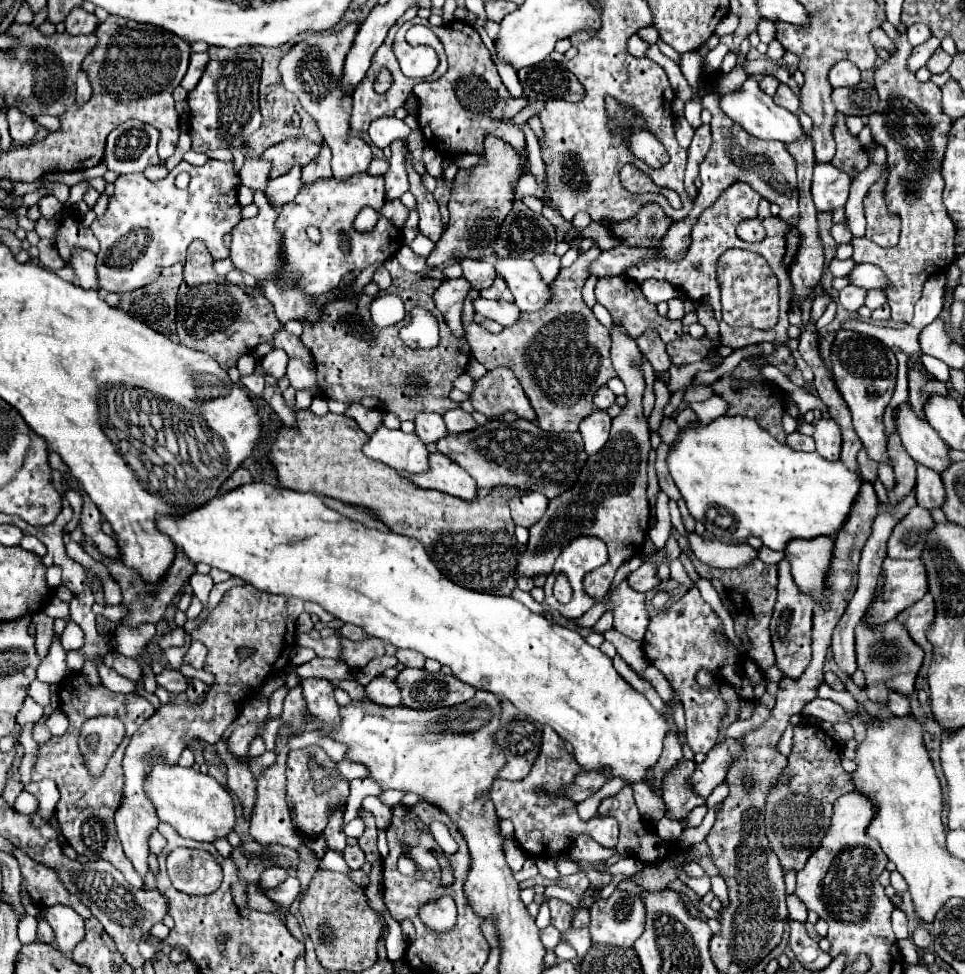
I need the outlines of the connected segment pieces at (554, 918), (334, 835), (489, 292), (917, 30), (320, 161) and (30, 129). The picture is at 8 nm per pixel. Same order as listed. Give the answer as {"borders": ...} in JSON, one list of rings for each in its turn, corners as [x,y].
{"borders":[[[[554,898],[547,899],[547,905],[551,909],[551,925],[559,931],[567,931],[573,923],[573,907]]],[[[341,803],[337,809],[331,811],[331,819],[323,831],[327,845],[339,851],[345,847],[345,839],[347,839],[343,833],[343,813],[345,813],[345,803]]],[[[497,279],[495,283],[493,283],[493,287],[489,287],[489,289],[485,289],[485,291],[481,291],[481,295],[483,297],[493,297],[493,299],[505,299],[505,301],[513,301],[513,297],[511,297],[511,293],[509,293],[509,289],[507,289],[507,285],[505,285],[505,281],[503,279]]],[[[911,25],[907,29],[907,37],[913,45],[921,45],[923,41],[927,41],[931,37],[931,31],[929,31],[927,25]]],[[[323,143],[319,157],[313,163],[309,163],[307,167],[303,167],[301,181],[303,181],[303,185],[311,185],[319,179],[331,179],[331,177],[333,177],[333,173],[331,173],[331,151],[329,151],[327,143]]],[[[9,109],[9,111],[7,111],[7,121],[9,121],[11,139],[13,139],[17,145],[29,143],[29,141],[35,137],[35,133],[37,133],[35,121],[29,119],[27,115],[23,115],[19,109]]]]}

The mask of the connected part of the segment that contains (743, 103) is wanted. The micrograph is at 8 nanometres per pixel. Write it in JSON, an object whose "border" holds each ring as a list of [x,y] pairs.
{"border":[[[747,79],[739,91],[729,93],[729,95],[721,95],[721,111],[725,111],[725,115],[729,115],[739,127],[743,127],[745,131],[749,131],[749,135],[755,135],[757,139],[765,139],[765,141],[781,141],[781,143],[793,143],[799,141],[803,137],[803,127],[799,125],[799,119],[789,113],[787,109],[779,107],[773,103],[773,99],[769,95],[765,95],[759,89],[759,83],[755,79]]]}

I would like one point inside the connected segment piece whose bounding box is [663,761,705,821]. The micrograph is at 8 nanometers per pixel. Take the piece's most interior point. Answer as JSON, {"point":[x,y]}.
{"point":[678,796]}

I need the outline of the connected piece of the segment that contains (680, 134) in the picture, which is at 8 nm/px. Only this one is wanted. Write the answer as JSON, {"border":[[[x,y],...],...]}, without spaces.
{"border":[[[685,118],[675,122],[675,136],[681,147],[688,149],[694,135],[694,128]]]}

